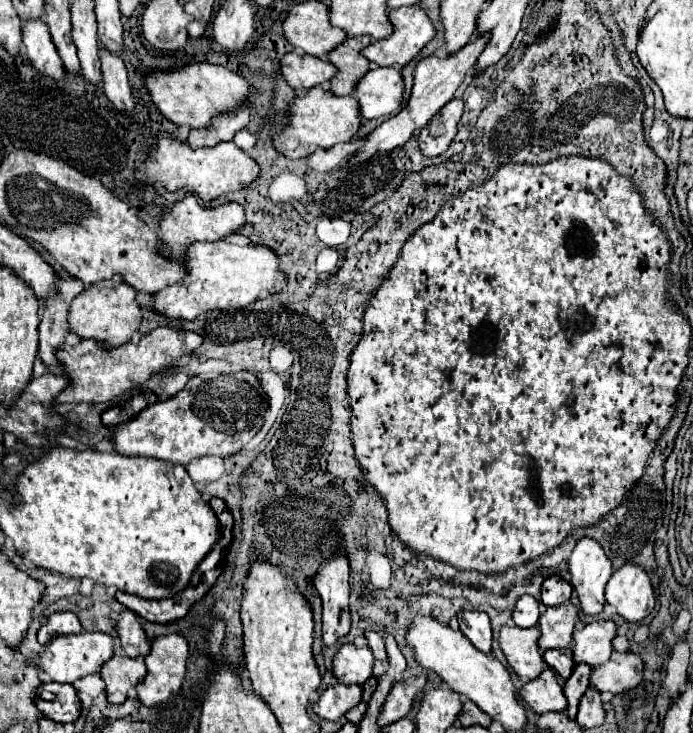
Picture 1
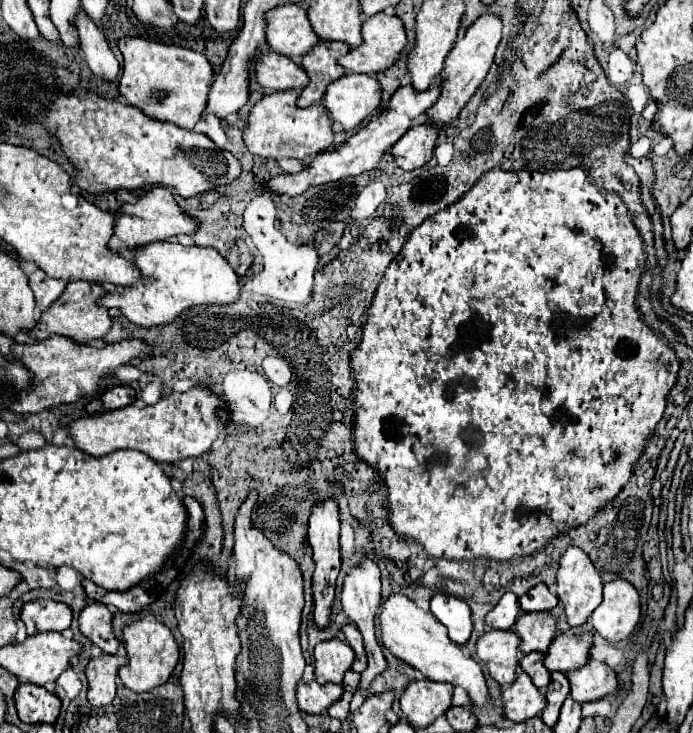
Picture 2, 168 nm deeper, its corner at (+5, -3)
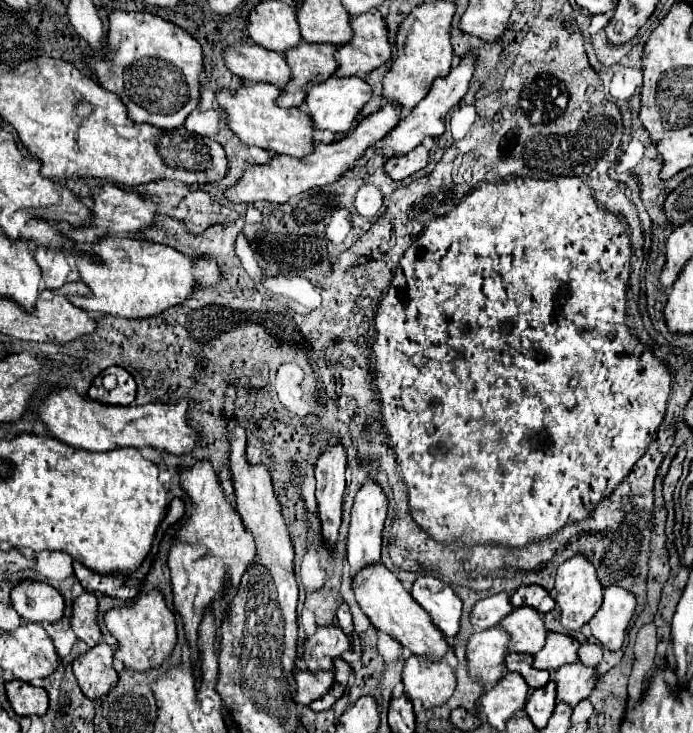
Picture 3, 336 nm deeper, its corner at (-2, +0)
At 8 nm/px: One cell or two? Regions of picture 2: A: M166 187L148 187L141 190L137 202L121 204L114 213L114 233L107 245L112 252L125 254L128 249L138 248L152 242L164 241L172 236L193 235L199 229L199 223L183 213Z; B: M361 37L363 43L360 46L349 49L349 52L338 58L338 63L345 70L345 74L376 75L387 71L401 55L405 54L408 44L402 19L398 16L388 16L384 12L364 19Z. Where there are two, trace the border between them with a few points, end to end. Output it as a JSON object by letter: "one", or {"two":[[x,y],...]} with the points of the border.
{"A":"one","B":"one"}

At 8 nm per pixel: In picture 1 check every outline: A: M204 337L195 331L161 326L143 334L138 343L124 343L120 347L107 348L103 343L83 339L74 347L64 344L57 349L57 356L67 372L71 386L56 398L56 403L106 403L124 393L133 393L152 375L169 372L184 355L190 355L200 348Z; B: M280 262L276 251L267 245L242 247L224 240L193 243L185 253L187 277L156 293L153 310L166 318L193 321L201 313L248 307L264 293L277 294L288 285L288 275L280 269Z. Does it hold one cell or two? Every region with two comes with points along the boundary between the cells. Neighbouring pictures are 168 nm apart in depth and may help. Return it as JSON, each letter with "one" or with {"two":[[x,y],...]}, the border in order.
{"A":"one","B":"one"}

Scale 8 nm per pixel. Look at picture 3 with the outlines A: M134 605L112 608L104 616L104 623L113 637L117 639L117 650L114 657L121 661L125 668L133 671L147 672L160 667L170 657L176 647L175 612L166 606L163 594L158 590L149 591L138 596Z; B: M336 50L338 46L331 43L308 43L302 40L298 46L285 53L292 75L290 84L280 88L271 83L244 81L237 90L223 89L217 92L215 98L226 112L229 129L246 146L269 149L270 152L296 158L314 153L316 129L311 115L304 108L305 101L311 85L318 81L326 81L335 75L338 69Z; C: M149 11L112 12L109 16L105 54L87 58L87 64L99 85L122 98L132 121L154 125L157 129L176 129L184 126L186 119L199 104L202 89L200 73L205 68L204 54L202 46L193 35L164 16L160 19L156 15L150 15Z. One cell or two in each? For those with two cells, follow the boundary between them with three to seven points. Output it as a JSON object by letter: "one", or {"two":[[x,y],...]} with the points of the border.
{"A":"one","B":{"two":[[283,88],[276,100],[280,106],[303,107]]},"C":"one"}

